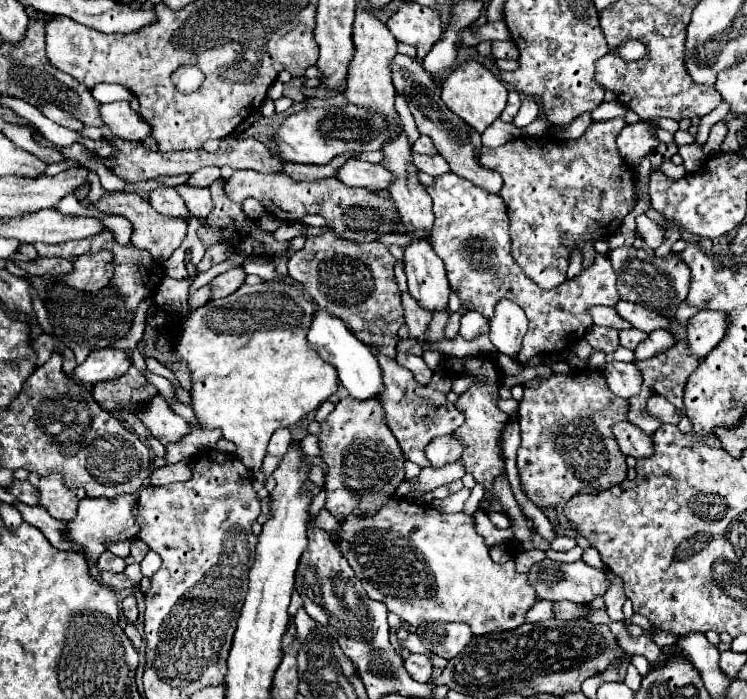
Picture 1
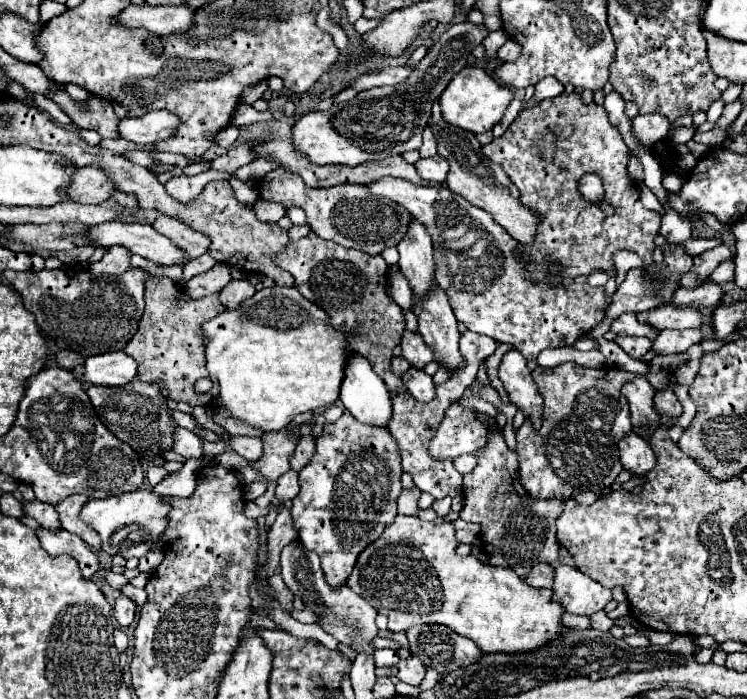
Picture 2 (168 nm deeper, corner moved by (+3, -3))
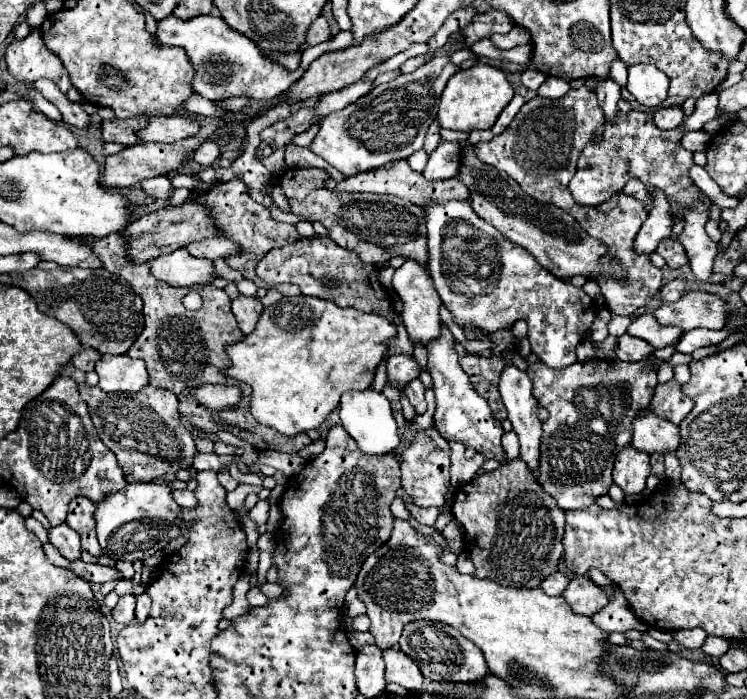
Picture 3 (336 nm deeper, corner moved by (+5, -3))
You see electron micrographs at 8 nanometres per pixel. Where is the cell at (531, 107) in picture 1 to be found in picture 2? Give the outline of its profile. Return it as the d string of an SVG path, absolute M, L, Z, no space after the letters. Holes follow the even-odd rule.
M546 76L546 78L542 78L542 80L536 84L534 98L536 98L536 102L540 102L538 98L556 98L556 96L560 96L562 92L564 92L564 86L562 86L556 78Z

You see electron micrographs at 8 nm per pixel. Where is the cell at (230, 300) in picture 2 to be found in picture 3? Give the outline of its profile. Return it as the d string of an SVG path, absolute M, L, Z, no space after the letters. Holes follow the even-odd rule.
M240 294L232 300L232 314L236 316L236 322L244 334L250 334L254 330L260 312L262 312L262 304L258 298Z

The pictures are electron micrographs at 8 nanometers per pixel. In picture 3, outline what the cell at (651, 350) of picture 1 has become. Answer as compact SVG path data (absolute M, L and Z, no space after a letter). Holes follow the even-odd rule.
M696 328L696 330L684 332L684 334L678 338L678 342L674 344L674 350L676 350L676 352L682 352L682 354L692 354L696 348L718 344L718 342L722 342L722 340L728 338L728 336L730 336L728 330Z

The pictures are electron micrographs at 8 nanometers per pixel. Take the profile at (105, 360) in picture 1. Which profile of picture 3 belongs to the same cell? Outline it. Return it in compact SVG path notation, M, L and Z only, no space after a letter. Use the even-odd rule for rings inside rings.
M104 354L94 370L100 376L98 386L104 392L138 392L144 384L148 384L146 364L142 360L130 358L128 354Z

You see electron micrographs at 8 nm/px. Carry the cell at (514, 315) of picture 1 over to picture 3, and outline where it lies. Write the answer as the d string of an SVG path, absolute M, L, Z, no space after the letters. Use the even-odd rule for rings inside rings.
M508 364L500 376L500 394L508 410L508 420L512 422L512 430L520 438L520 458L534 472L538 468L538 458L540 458L538 448L540 448L540 436L542 436L542 422L538 418L538 400L532 396L532 380L528 378L524 370L516 368L514 364Z

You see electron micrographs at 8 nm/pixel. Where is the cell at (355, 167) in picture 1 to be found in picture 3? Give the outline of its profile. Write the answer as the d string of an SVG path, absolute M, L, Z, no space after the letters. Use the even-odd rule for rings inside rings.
M426 202L422 210L428 230L430 276L454 322L494 334L510 328L516 320L526 320L532 352L546 366L574 364L576 346L586 338L596 318L594 300L582 288L542 268L528 250L504 238L468 202Z

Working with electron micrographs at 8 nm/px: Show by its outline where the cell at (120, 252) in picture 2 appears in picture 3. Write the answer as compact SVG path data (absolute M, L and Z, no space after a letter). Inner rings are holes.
M186 202L176 208L166 206L154 214L148 214L144 220L132 222L124 234L128 234L128 238L124 238L128 244L128 258L132 258L134 262L148 262L160 254L168 254L174 252L176 248L184 248L188 242L212 238L216 236L216 230L212 226L212 220L208 220L208 210L204 206Z

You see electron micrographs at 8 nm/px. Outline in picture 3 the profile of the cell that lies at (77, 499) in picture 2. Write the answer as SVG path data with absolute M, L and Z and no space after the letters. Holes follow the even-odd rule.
M76 496L68 506L66 524L72 526L82 536L82 550L90 552L92 556L102 556L102 550L96 538L96 524L92 518L94 508L96 504L92 504L88 498Z

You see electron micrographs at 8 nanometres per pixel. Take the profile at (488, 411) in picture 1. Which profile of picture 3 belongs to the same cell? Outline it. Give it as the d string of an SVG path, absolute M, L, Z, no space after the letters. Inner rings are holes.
M520 458L460 484L454 496L452 516L464 526L464 546L476 564L474 576L490 578L502 586L538 588L546 576L558 570L564 510L534 482L534 476Z

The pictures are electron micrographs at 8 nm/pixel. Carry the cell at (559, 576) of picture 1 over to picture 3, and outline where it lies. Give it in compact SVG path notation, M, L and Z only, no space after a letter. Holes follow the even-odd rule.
M586 576L572 578L562 596L566 598L566 602L570 602L572 612L582 616L592 616L608 604L606 592Z

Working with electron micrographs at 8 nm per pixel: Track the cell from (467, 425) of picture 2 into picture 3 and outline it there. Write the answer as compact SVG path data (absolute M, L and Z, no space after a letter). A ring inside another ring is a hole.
M442 322L442 334L436 342L428 342L428 372L432 376L434 392L436 392L436 414L434 414L434 426L446 440L456 440L464 444L466 448L474 448L476 452L482 452L486 458L498 458L502 460L502 444L500 438L504 434L500 420L492 416L492 410L488 402L476 394L476 388L470 384L468 374L460 370L460 356L454 348L454 336L448 328L448 324Z

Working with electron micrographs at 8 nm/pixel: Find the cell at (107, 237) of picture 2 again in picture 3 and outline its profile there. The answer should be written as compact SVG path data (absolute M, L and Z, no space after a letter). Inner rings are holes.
M186 248L174 250L172 254L152 258L150 270L158 280L164 280L172 286L194 286L208 284L214 278L214 268L210 260L194 258Z

